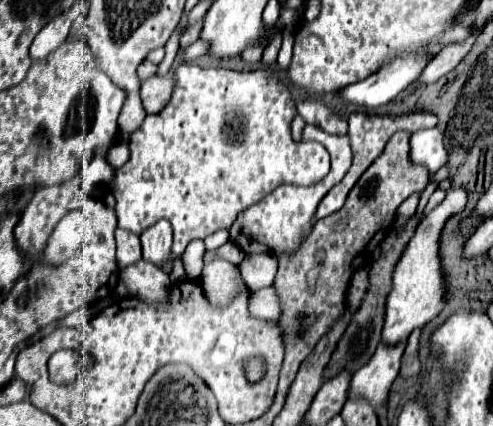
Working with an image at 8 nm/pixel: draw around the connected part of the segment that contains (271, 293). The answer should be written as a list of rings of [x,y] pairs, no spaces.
[[[273,286],[252,292],[249,298],[250,315],[267,321],[278,321],[281,307]]]

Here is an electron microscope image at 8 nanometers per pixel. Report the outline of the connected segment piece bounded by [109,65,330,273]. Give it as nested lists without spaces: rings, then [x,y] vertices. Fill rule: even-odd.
[[[179,65],[177,69],[177,85],[175,85],[175,93],[171,97],[171,101],[167,103],[167,107],[157,113],[157,115],[147,115],[143,125],[131,135],[129,141],[129,161],[119,167],[115,171],[115,177],[111,181],[111,193],[115,197],[115,213],[117,213],[117,227],[121,229],[129,229],[129,231],[137,231],[137,229],[147,229],[149,225],[153,225],[159,219],[167,219],[173,229],[173,247],[171,247],[171,255],[165,263],[159,265],[161,271],[171,273],[173,269],[173,261],[177,257],[181,257],[181,253],[185,251],[185,247],[193,241],[193,239],[205,239],[207,235],[227,229],[233,225],[233,221],[237,219],[237,215],[245,209],[249,209],[251,205],[255,205],[257,201],[261,201],[265,195],[269,195],[273,189],[277,189],[283,183],[295,183],[295,185],[313,185],[317,183],[321,177],[325,177],[330,171],[330,155],[327,150],[319,143],[312,141],[295,142],[291,139],[291,121],[295,119],[297,111],[295,111],[295,101],[289,93],[289,89],[281,83],[279,75],[275,71],[267,71],[267,69],[257,69],[257,71],[229,71],[229,69],[221,69],[221,67],[197,67],[197,65]]]

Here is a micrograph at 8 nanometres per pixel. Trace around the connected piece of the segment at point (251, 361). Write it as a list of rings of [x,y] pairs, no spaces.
[[[249,357],[245,363],[247,363],[247,365],[245,365],[245,375],[247,375],[247,379],[249,379],[251,383],[259,381],[259,379],[263,377],[263,371],[265,371],[263,361],[257,359],[257,357]]]

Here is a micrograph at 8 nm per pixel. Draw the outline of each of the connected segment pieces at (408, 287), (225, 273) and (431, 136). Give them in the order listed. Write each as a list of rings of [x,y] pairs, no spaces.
[[[455,187],[447,193],[445,201],[437,205],[429,215],[423,217],[419,223],[413,239],[409,241],[409,247],[405,247],[397,269],[393,273],[393,289],[387,297],[387,315],[385,315],[385,327],[383,327],[383,341],[393,345],[401,343],[401,339],[407,339],[413,329],[423,327],[431,319],[435,319],[443,307],[445,307],[445,277],[441,267],[441,231],[449,217],[463,213],[467,205],[467,191],[465,187]]]
[[[219,257],[205,263],[201,277],[207,297],[213,305],[227,305],[233,299],[233,295],[243,287],[243,281],[239,277],[239,267]]]
[[[437,127],[413,133],[411,155],[413,155],[415,163],[425,165],[431,173],[439,171],[449,159],[449,151],[445,147],[443,133]]]

